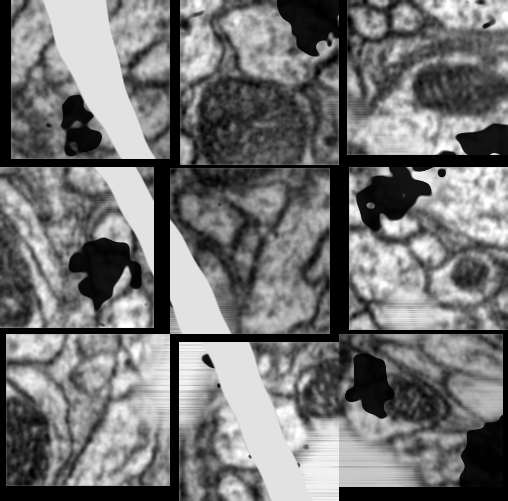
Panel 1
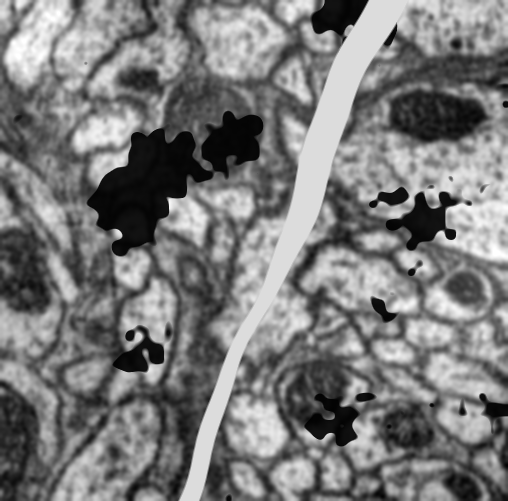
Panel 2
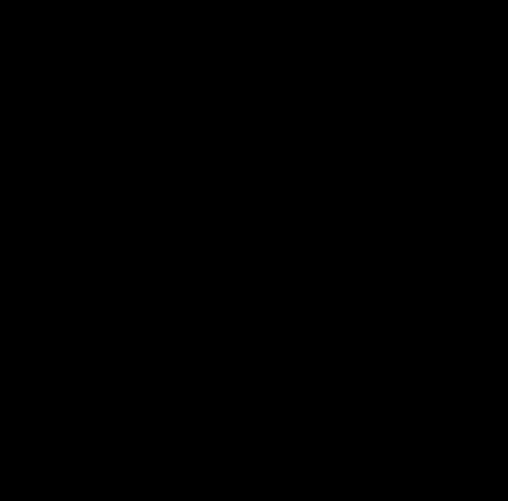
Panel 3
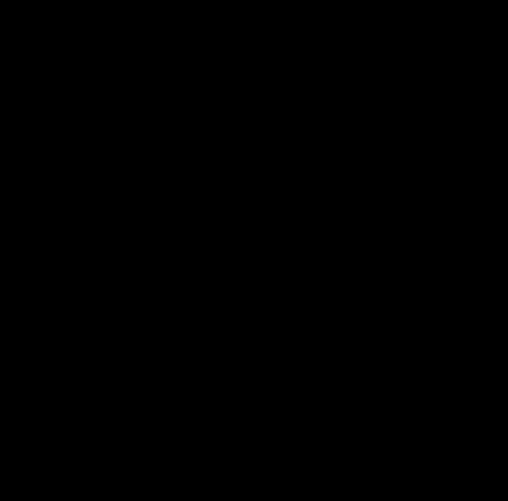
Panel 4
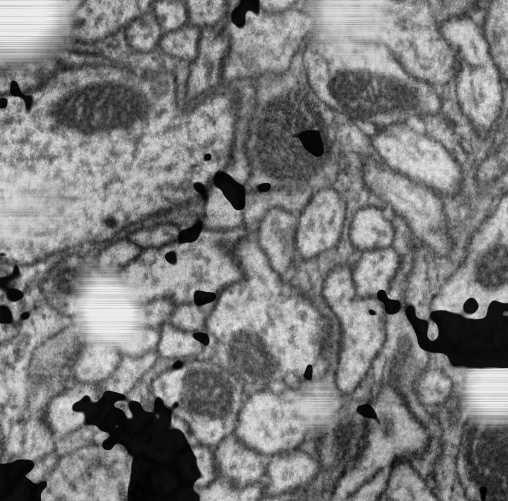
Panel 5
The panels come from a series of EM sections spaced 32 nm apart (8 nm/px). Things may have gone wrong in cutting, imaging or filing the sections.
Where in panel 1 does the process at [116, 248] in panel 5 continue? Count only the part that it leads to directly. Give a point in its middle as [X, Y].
[428, 248]

